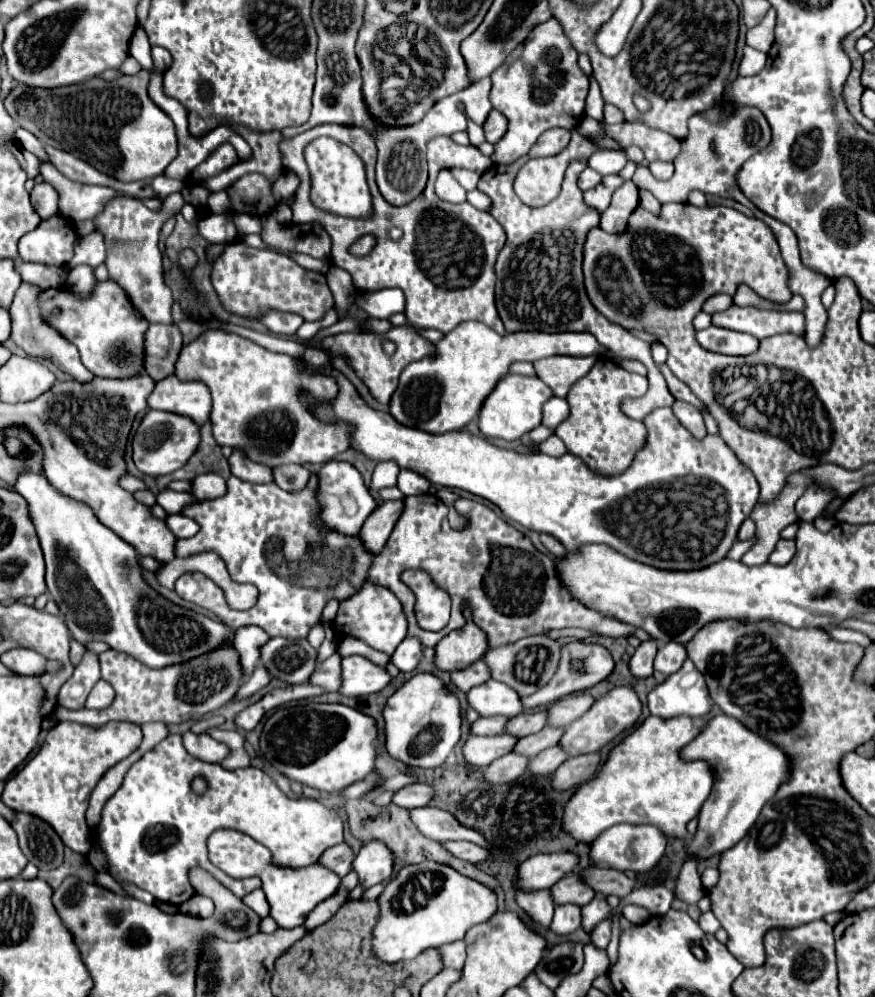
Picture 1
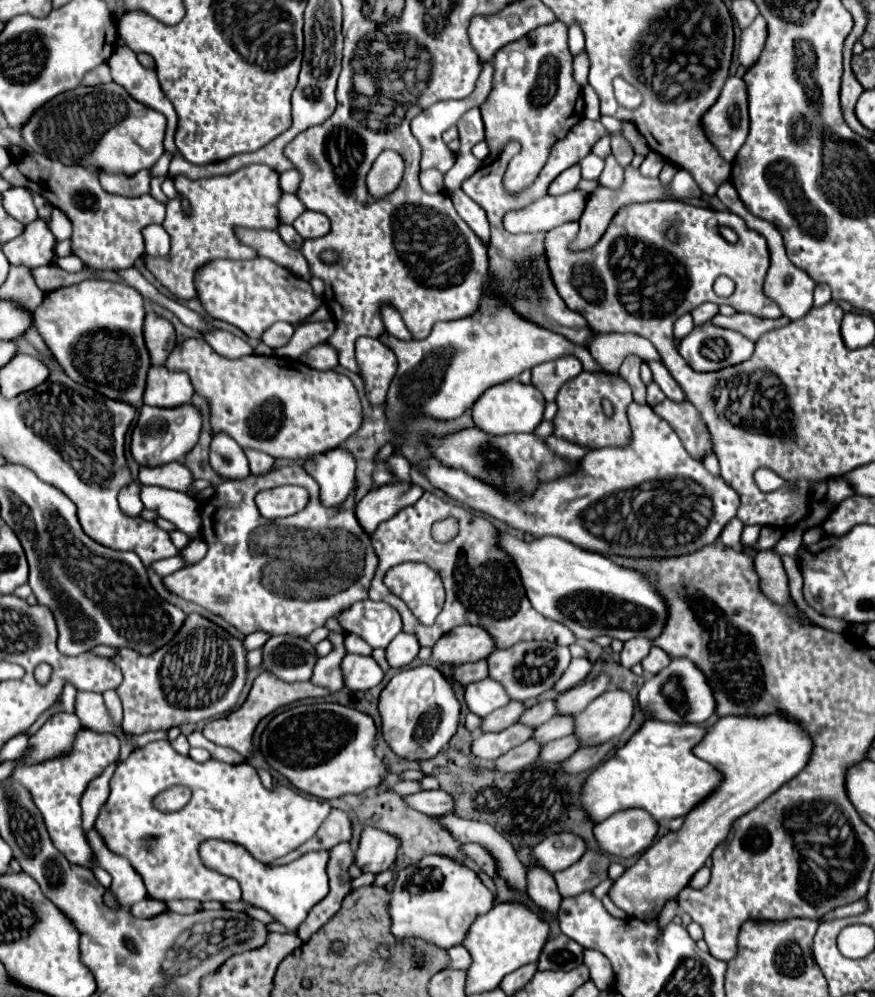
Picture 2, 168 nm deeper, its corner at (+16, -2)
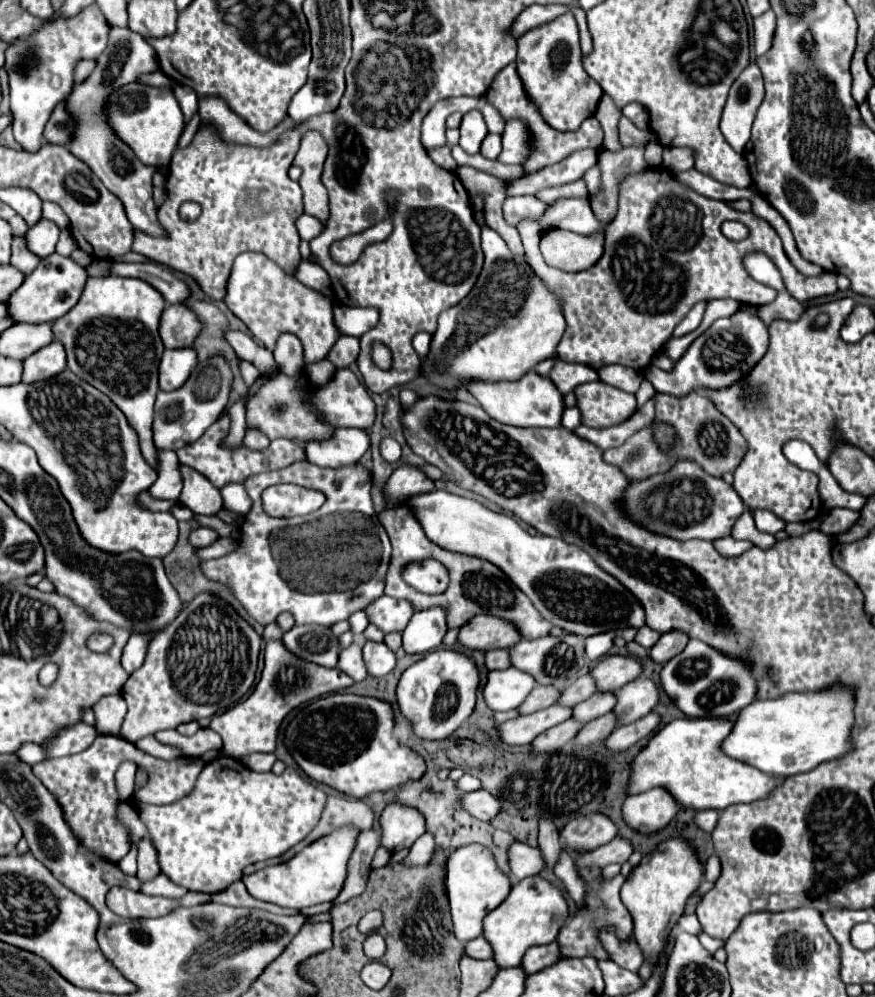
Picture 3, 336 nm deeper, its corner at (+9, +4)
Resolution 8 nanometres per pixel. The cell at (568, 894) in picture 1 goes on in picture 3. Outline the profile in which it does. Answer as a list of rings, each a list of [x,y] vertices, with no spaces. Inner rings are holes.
[[[615,837],[611,843],[581,855],[577,859],[577,865],[583,865],[583,867],[591,867],[591,865],[605,867],[609,863],[625,863],[631,853],[633,853],[633,843],[629,839]]]

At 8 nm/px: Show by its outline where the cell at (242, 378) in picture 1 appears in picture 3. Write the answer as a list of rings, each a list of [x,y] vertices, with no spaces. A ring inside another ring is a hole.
[[[339,369],[333,381],[321,389],[313,387],[305,377],[291,379],[283,373],[271,379],[269,385],[263,385],[255,395],[247,401],[247,427],[257,427],[269,439],[285,437],[291,441],[311,441],[311,439],[327,439],[335,427],[357,427],[369,429],[375,421],[375,403],[369,397],[365,385],[359,383],[353,371]],[[303,393],[309,393],[309,403],[303,399]]]

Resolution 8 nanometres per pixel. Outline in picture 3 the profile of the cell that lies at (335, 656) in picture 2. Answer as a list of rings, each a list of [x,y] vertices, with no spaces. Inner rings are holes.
[[[353,643],[347,649],[341,649],[337,667],[341,671],[345,671],[347,675],[351,675],[355,681],[363,681],[363,679],[369,677],[369,671],[367,671],[367,667],[363,663],[363,657],[361,657],[361,647],[357,643]]]

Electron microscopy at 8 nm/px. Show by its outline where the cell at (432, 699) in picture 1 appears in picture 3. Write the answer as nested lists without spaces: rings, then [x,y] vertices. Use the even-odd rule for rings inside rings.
[[[439,647],[427,653],[421,661],[411,665],[401,675],[401,681],[397,685],[397,701],[401,713],[413,723],[417,737],[441,741],[447,739],[473,713],[477,687],[477,663],[459,651]]]

